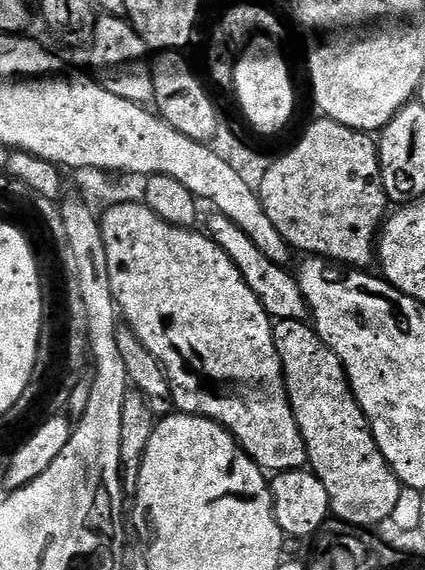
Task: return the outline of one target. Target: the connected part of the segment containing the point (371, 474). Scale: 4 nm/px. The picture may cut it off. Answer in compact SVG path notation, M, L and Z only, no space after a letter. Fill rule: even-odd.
M282 320L276 322L272 331L276 341L276 351L284 369L284 383L288 389L288 399L294 412L294 420L300 429L302 440L306 444L308 466L312 473L326 484L326 492L333 515L340 522L349 522L351 526L376 528L379 522L387 523L391 519L394 507L398 505L398 496L402 489L400 477L390 468L374 440L368 427L366 416L352 395L352 385L344 371L344 365L338 356L316 335L315 329L307 321Z

